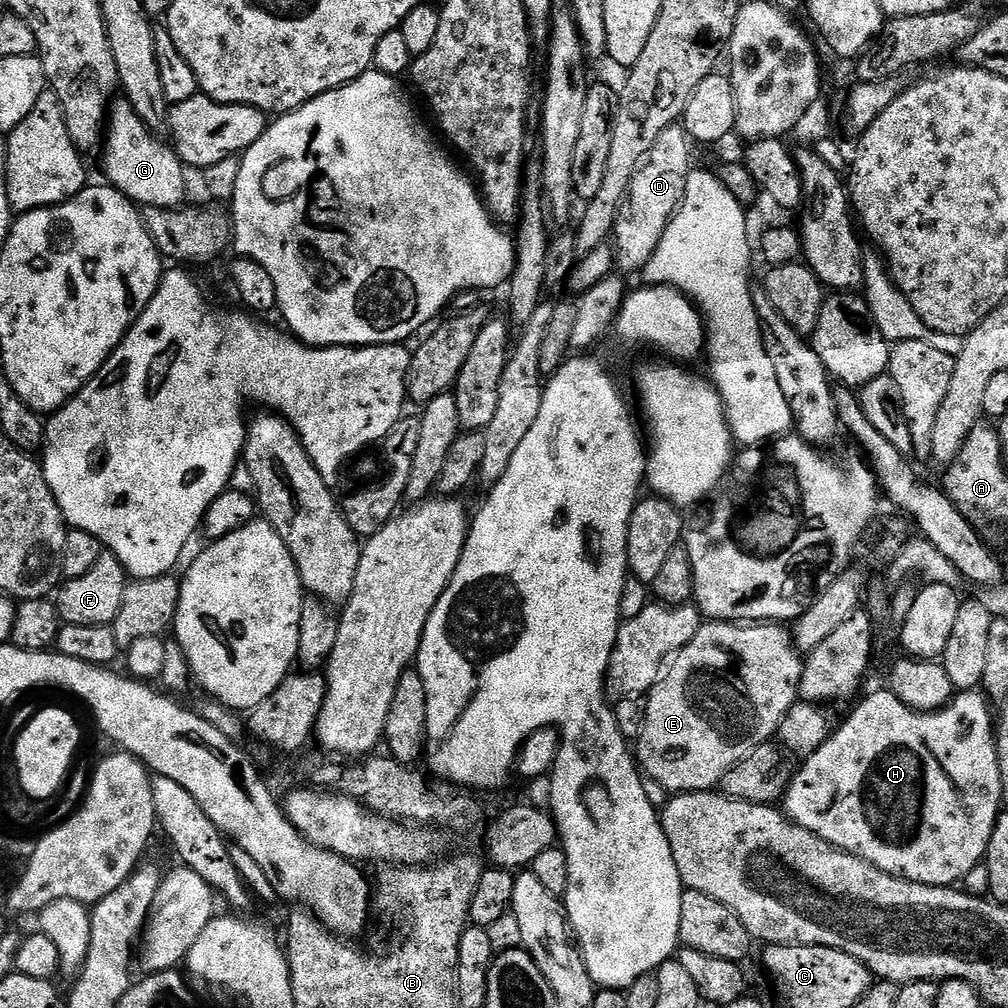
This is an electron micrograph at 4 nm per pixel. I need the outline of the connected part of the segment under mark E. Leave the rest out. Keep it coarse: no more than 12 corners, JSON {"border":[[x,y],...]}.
{"border":[[708,622],[646,696],[639,767],[715,789],[779,733],[804,660]]}

